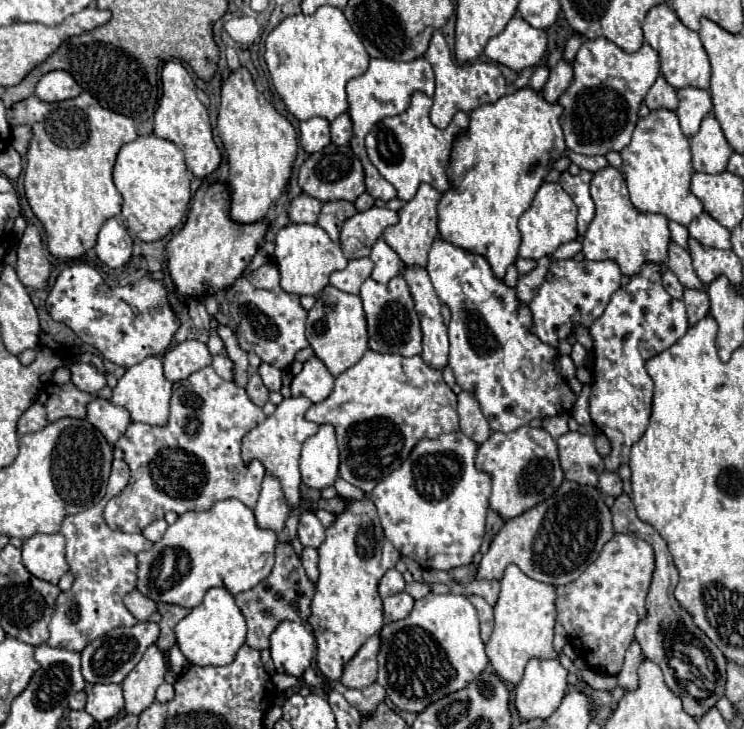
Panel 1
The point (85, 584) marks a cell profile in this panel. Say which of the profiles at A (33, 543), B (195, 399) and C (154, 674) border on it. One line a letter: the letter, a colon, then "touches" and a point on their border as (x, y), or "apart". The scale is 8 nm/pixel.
A: touches (65, 550)
B: touches (115, 496)
C: apart

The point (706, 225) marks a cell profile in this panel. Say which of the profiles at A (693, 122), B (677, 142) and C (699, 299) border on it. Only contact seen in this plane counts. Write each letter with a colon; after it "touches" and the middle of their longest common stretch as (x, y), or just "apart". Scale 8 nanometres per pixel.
A: apart
B: touches (694, 218)
C: apart

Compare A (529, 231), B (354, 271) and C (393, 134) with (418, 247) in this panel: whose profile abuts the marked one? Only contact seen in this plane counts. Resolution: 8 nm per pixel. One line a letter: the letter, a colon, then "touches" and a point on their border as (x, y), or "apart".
A: apart
B: apart
C: touches (418, 189)

